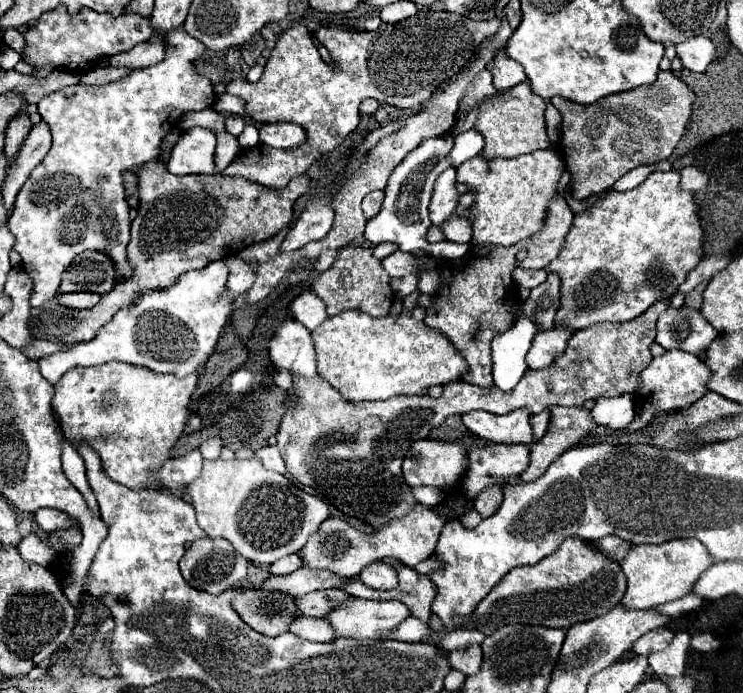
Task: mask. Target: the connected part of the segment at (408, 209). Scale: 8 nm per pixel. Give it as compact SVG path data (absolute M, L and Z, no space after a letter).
M442 135L436 139L426 139L420 143L420 147L416 147L404 161L402 165L398 165L390 179L388 185L384 189L386 199L382 203L382 209L378 211L376 217L368 219L366 223L366 231L364 237L366 241L370 241L372 245L390 241L396 243L402 251L426 251L432 253L434 257L442 257L442 259L454 259L454 257L464 257L466 255L466 245L460 243L428 243L426 241L426 231L430 227L430 219L428 219L428 203L430 203L430 195L432 195L432 185L436 181L436 177L450 167L450 161L446 159L446 155L450 153L454 145L454 137L452 135Z

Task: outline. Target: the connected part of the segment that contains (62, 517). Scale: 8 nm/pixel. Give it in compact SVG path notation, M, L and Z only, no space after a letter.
M38 509L34 513L34 519L38 523L40 529L44 529L46 533L52 533L52 531L62 531L62 529L70 529L70 527L80 527L74 517L70 517L68 513L62 513L58 509Z

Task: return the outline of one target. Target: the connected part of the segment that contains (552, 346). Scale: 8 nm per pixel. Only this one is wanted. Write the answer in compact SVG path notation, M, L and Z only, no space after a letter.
M654 171L638 187L630 191L608 191L604 199L596 201L586 211L576 213L574 225L566 235L562 253L554 261L550 261L550 265L546 265L546 271L558 273L562 283L560 309L554 319L554 327L562 329L538 331L534 335L532 347L526 355L528 367L544 369L552 365L554 359L562 353L562 349L566 349L572 331L580 331L604 321L630 321L642 315L656 301L674 297L678 287L684 283L686 275L702 261L704 255L704 227L698 213L698 203L694 201L692 193L686 193L680 187L678 171Z

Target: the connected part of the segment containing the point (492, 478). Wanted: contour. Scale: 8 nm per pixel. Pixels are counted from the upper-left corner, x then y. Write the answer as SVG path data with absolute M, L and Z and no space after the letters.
M490 443L486 449L470 449L470 467L464 477L464 489L474 499L486 487L496 483L496 477L518 477L530 463L526 445Z

